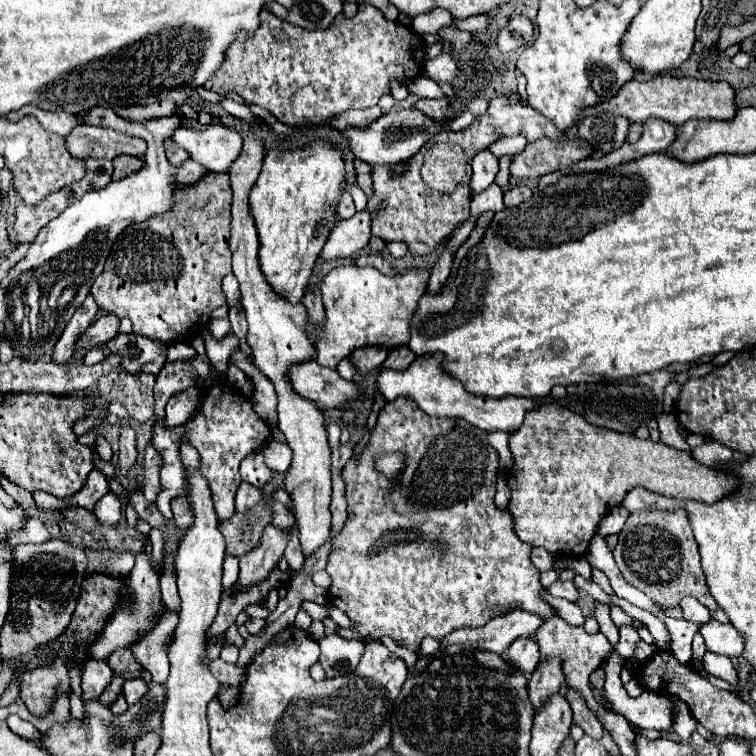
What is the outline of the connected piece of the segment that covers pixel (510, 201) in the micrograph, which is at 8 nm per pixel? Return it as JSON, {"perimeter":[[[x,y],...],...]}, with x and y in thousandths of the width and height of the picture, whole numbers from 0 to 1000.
{"perimeter":[[[680,246],[680,249],[667,254],[667,270],[672,275],[677,275],[677,272],[685,272],[688,267],[698,265],[701,259],[704,259],[704,251],[698,246]]]}

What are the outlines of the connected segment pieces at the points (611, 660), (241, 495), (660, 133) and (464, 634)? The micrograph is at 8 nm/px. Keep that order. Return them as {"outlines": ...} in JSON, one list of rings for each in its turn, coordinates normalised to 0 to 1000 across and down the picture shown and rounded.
{"outlines":[[[[815,861],[808,862],[803,876],[798,876],[796,884],[800,888],[799,921],[807,929],[810,939],[823,944],[839,960],[847,960],[847,963],[854,963],[854,966],[870,966],[870,968],[889,968],[894,923],[884,923],[884,921],[876,921],[876,918],[865,918],[865,915],[849,915],[844,923],[833,923],[828,918],[825,907],[823,907],[820,896],[828,876],[829,873]]],[[[320,638],[317,646],[315,646],[315,651],[312,651],[312,677],[325,677],[325,675],[331,675],[336,667],[341,667],[341,664],[347,661],[344,653],[347,653],[347,651],[344,651],[341,646]]],[[[857,156],[852,161],[852,175],[847,180],[847,185],[841,190],[823,190],[815,201],[807,201],[802,206],[796,206],[794,212],[786,209],[775,209],[765,217],[759,217],[754,225],[757,228],[783,228],[783,225],[799,225],[799,222],[810,222],[841,209],[849,209],[854,204],[862,201],[876,201],[881,196],[886,196],[886,190],[894,185],[894,167],[878,161],[878,159],[868,159],[868,156]]],[[[683,804],[677,810],[653,815],[646,825],[635,831],[601,833],[582,849],[582,854],[590,865],[598,868],[614,860],[646,860],[667,865],[685,841],[704,841],[704,836],[709,836],[717,823],[717,815]]]]}

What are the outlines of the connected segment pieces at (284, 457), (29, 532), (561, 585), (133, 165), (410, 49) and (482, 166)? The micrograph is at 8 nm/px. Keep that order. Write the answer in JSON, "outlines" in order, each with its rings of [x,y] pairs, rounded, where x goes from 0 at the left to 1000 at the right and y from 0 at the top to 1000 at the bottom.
{"outlines":[[[[354,585],[354,590],[347,595],[347,601],[352,603],[352,616],[362,624],[378,624],[384,611],[386,611],[386,595],[381,593],[381,587],[370,587],[370,585]]],[[[37,685],[34,693],[26,698],[26,701],[19,701],[19,704],[11,704],[8,706],[11,717],[16,722],[24,722],[24,720],[56,720],[61,714],[66,714],[66,704],[58,698],[58,693],[48,685]]],[[[733,770],[728,778],[725,778],[725,783],[730,786],[730,788],[743,788],[743,791],[749,791],[749,794],[754,794],[754,796],[759,796],[759,794],[765,794],[765,778],[757,772],[757,770]]],[[[156,206],[156,209],[151,212],[151,230],[148,230],[148,235],[151,235],[151,238],[159,238],[159,235],[164,235],[164,233],[169,233],[169,230],[180,228],[180,225],[185,225],[185,222],[188,222],[188,217],[190,217],[190,212],[188,212],[188,209]]],[[[474,5],[468,24],[444,21],[444,26],[431,40],[402,40],[378,26],[365,24],[354,11],[344,13],[344,34],[336,48],[312,48],[307,61],[302,61],[296,87],[291,87],[270,116],[288,124],[312,122],[323,138],[336,138],[352,143],[370,161],[381,167],[394,167],[402,161],[429,161],[463,143],[489,143],[500,138],[505,124],[513,124],[513,106],[545,106],[558,95],[561,61],[558,50],[532,32],[511,26],[500,11],[489,5]]],[[[638,198],[624,212],[624,235],[622,235],[622,251],[624,257],[632,257],[643,251],[659,230],[659,209],[651,206],[651,201]]]]}

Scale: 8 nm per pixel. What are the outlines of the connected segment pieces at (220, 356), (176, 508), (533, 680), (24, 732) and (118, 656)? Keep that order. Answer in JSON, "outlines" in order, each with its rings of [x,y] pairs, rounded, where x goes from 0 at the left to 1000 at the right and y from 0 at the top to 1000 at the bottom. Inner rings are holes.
{"outlines":[[[[272,434],[265,444],[267,444],[267,450],[270,450],[272,468],[275,468],[278,479],[280,479],[288,489],[299,492],[302,476],[304,476],[304,471],[307,471],[307,466],[312,466],[312,463],[317,460],[317,447],[315,447],[310,439],[304,439],[299,447],[286,450],[286,447],[275,439],[275,434]]],[[[233,659],[228,661],[228,677],[230,677],[230,690],[238,701],[246,701],[249,696],[254,696],[254,669],[249,659]]],[[[730,868],[730,873],[717,873],[709,886],[701,892],[698,915],[706,937],[712,939],[725,921],[735,918],[746,907],[746,889],[741,886],[741,873]]],[[[13,947],[8,955],[11,955],[11,960],[13,960],[26,976],[34,976],[34,979],[40,976],[40,979],[53,981],[53,968],[50,968],[48,963],[42,963],[40,958],[34,958],[32,952],[26,952],[24,947]]],[[[167,857],[167,860],[151,860],[146,868],[143,868],[143,881],[148,884],[151,892],[161,894],[164,899],[177,899],[177,897],[185,897],[188,892],[188,878],[177,870],[175,860]]]]}

